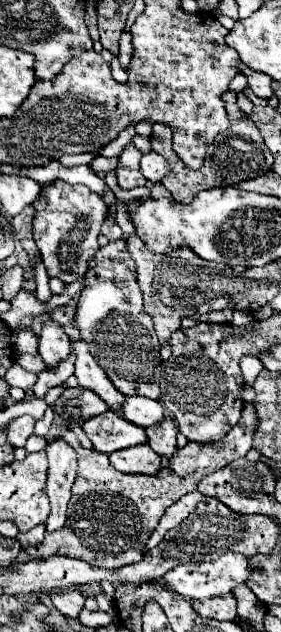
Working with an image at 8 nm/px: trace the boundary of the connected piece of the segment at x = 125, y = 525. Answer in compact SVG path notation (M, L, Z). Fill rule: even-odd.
M245 404L241 420L233 426L233 430L225 438L211 444L187 442L185 448L179 448L175 452L169 461L169 466L161 468L153 476L121 474L111 466L107 454L95 454L93 450L83 448L79 444L79 438L71 430L57 428L57 432L51 432L47 436L47 442L63 440L75 446L79 460L79 474L73 484L73 496L67 508L67 522L61 530L47 532L43 542L35 546L27 546L25 552L31 558L51 558L51 556L77 558L99 568L121 568L143 560L143 546L151 536L151 532L155 530L163 512L171 504L175 504L181 496L197 490L201 478L245 456L251 450L251 436L255 434L255 422L257 418L253 404Z

